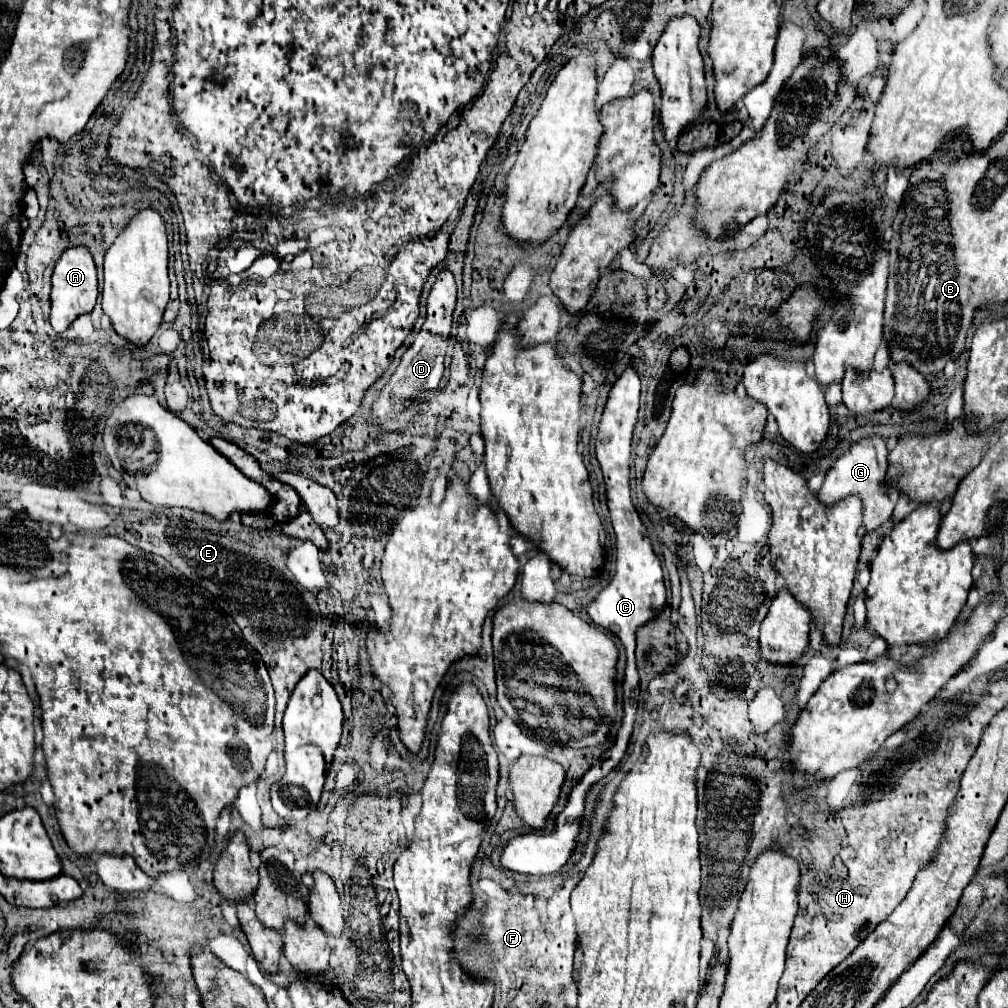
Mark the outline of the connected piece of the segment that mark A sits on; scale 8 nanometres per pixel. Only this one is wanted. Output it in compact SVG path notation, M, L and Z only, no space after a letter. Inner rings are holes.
M84 245L68 247L60 255L60 259L54 267L54 275L52 275L50 323L52 323L54 331L62 333L78 315L90 313L96 305L96 297L98 297L98 279L96 279L96 263L94 263L90 249Z

